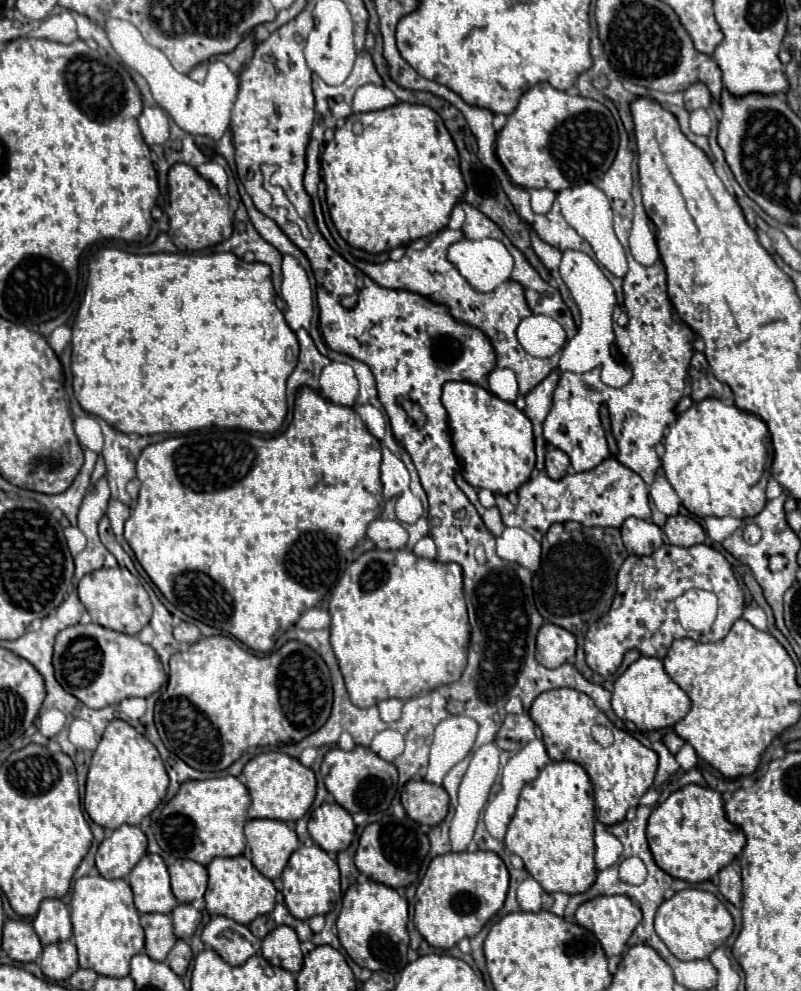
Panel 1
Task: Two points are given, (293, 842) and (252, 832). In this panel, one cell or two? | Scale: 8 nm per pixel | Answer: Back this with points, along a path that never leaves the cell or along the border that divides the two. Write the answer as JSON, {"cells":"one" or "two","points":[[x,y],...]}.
{"cells":"one","points":[[288,841],[276,845],[265,838]]}

